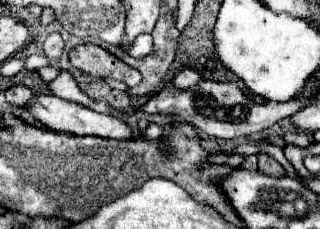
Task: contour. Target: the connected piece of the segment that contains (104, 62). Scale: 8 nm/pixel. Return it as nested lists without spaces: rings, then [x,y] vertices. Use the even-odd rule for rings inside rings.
[[[79,44],[69,52],[69,62],[71,66],[99,76],[99,78],[115,78],[125,82],[127,86],[137,86],[141,82],[139,70],[127,66],[107,50],[95,44]]]

